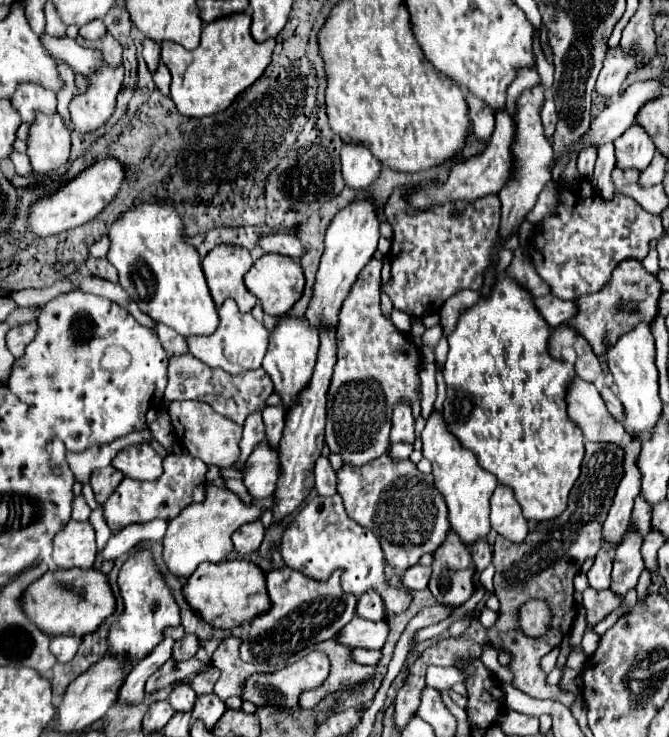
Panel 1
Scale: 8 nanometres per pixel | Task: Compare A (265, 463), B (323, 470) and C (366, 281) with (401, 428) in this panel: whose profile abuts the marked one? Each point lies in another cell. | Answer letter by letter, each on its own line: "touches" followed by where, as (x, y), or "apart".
A: apart
B: apart
C: touches (392, 415)

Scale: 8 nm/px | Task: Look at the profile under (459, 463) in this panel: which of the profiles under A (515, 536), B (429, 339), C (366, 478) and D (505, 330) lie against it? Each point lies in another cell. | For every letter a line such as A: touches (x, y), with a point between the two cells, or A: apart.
A: touches (490, 506)
B: apart
C: touches (443, 501)
D: touches (468, 450)

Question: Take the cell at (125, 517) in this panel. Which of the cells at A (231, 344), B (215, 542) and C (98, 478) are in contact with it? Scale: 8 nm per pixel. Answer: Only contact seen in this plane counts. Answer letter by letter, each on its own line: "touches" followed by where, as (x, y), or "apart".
A: apart
B: touches (191, 503)
C: touches (112, 491)

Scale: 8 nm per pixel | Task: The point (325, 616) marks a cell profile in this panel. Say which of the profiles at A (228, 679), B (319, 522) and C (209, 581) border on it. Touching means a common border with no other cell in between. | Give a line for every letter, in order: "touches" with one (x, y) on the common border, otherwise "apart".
A: touches (250, 662)
B: touches (324, 581)
C: touches (269, 601)

